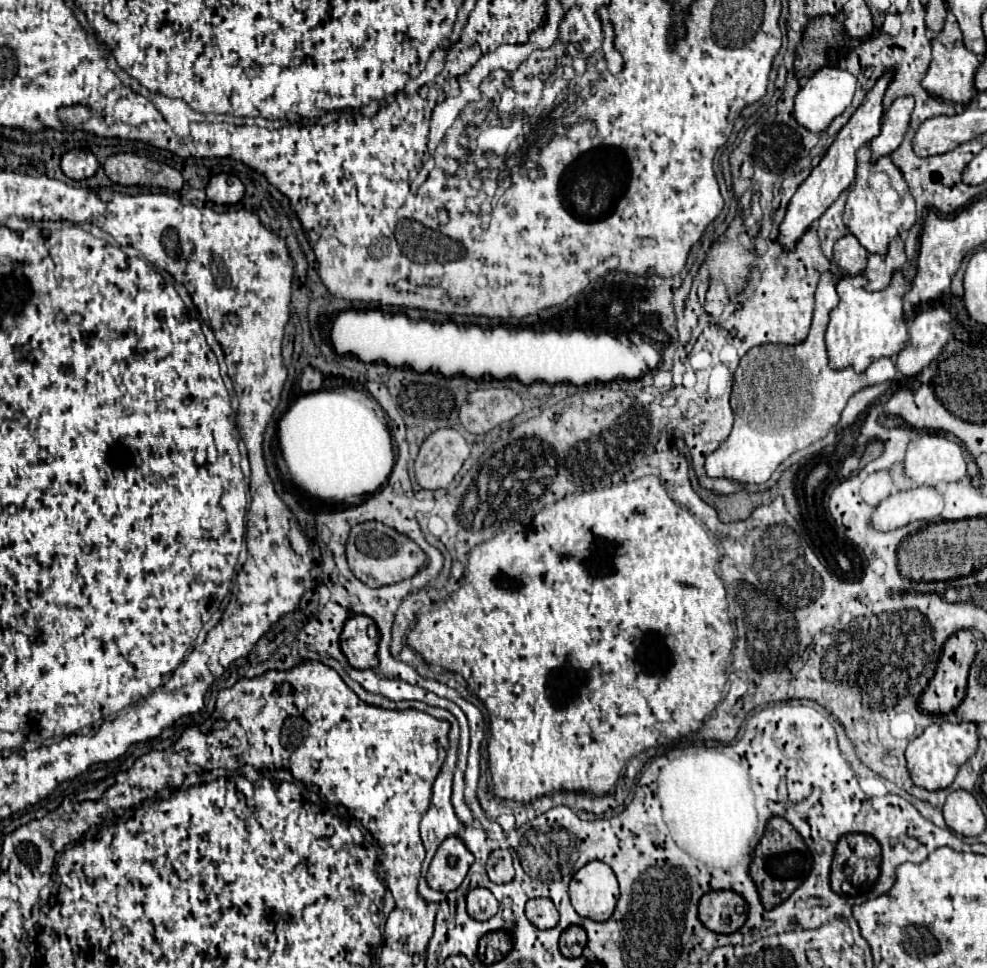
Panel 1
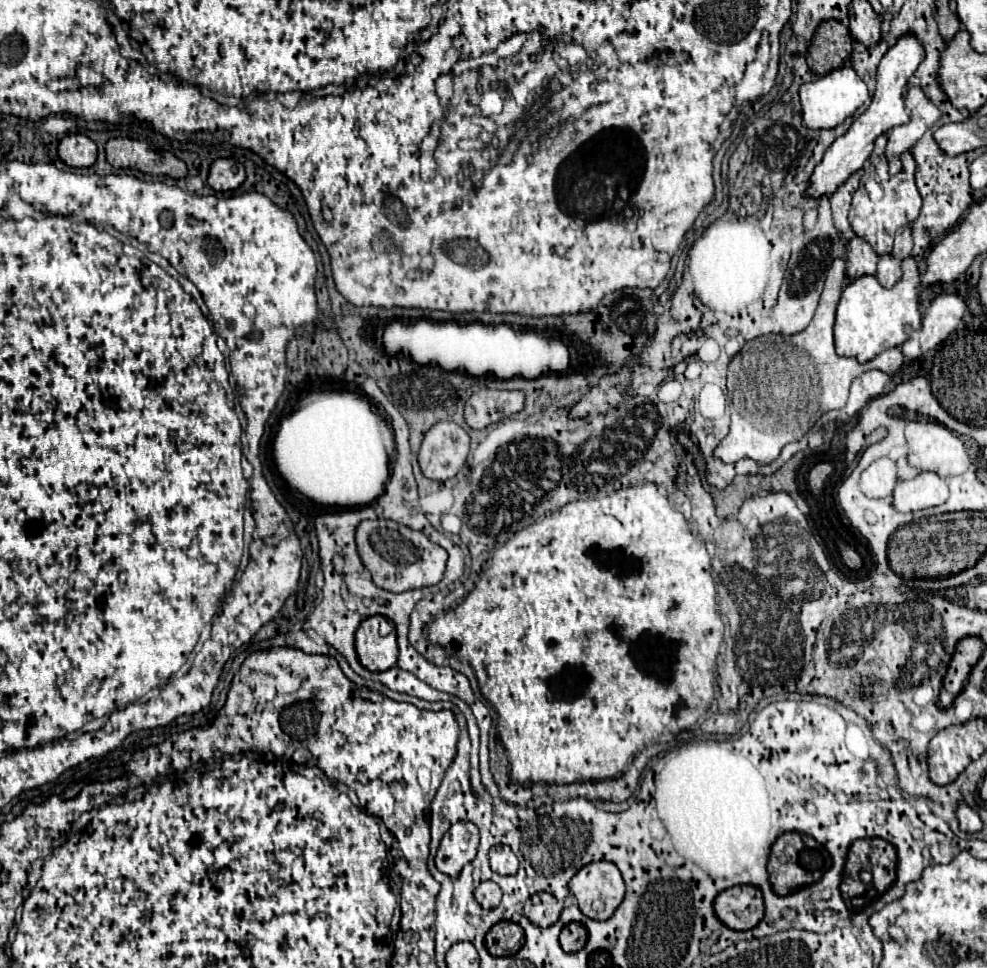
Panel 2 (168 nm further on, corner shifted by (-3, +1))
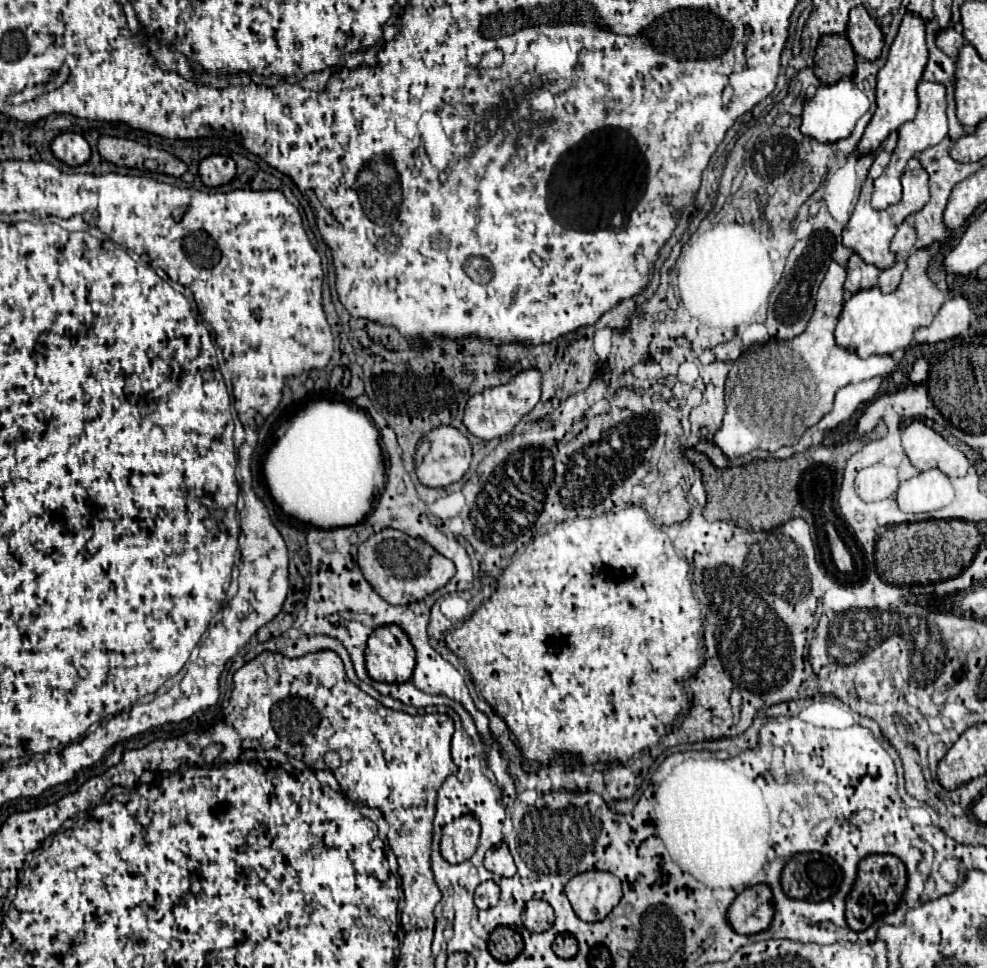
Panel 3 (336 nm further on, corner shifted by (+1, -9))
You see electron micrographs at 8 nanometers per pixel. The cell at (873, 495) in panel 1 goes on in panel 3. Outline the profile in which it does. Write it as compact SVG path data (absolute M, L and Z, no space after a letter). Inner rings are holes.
M874 464L874 466L864 468L856 476L856 494L864 502L878 502L878 500L890 498L896 494L896 490L898 490L896 468ZM892 482L896 482L896 486L892 486Z

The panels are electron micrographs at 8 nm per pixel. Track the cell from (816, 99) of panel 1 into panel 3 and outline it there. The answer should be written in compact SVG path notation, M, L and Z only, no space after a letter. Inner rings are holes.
M844 78L844 80L830 84L830 86L818 86L814 98L810 98L804 104L800 132L804 136L816 138L820 142L838 142L838 140L850 136L858 118L862 114L866 114L868 108L870 108L870 102L868 102L866 94L850 78Z

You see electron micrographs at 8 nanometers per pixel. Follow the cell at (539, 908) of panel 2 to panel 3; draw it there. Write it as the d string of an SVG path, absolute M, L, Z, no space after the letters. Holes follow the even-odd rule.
M530 900L522 912L522 922L530 932L546 932L554 924L554 910L544 900Z

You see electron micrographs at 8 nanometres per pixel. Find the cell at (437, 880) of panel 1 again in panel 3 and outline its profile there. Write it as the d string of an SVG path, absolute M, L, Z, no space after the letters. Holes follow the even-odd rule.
M462 816L450 822L442 830L442 840L440 840L442 858L450 864L460 864L468 860L478 848L478 836L480 836L480 826L474 816Z

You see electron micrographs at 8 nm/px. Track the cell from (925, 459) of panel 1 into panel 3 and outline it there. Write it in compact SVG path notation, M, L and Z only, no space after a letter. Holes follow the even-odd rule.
M912 422L902 432L902 446L918 470L938 468L950 478L960 478L966 476L970 468L968 458L958 448L950 446L940 434L922 422Z

